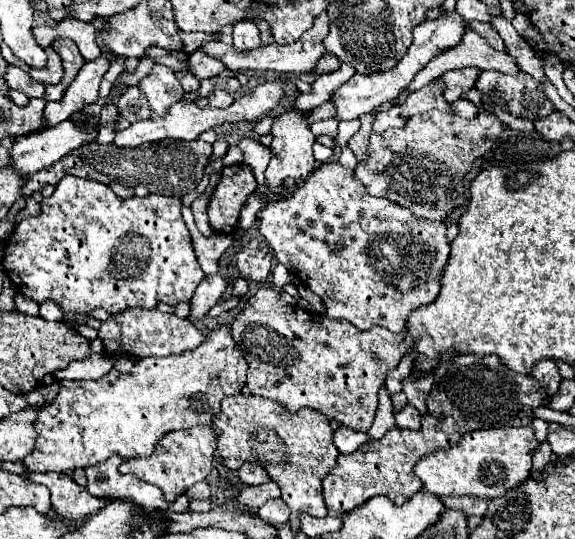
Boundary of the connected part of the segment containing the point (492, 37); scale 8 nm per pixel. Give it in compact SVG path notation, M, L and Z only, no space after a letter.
M469 22L469 28L471 30L475 30L475 32L479 32L495 50L499 50L499 52L505 52L505 44L503 44L503 40L501 40L501 36L497 34L497 30L495 28L491 28L491 24L483 24L483 22Z

